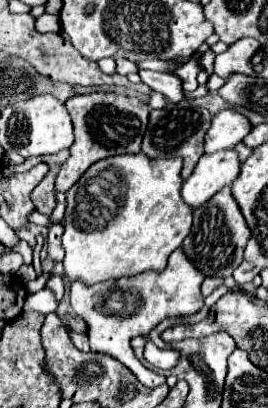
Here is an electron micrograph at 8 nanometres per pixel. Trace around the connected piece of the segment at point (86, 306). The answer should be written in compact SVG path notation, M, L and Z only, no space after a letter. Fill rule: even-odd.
M176 249L164 271L146 271L138 277L120 277L118 281L104 281L98 285L82 285L82 281L74 281L70 287L70 305L78 317L82 317L88 325L88 339L90 347L96 353L108 353L122 361L142 385L154 389L162 383L166 383L166 377L146 369L134 355L130 341L138 335L146 335L150 329L154 329L162 319L166 317L180 317L180 315L192 315L204 305L204 297L200 293L200 285L204 281L202 271L194 267L194 263L188 261L182 249ZM114 291L122 291L122 311L118 315L112 315L106 311L108 297L114 295Z

